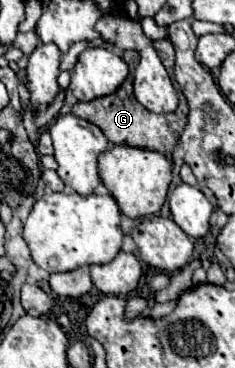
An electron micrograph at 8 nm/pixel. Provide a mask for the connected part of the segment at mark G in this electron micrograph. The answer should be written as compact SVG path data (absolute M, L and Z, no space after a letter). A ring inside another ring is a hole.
M124 51L122 59L126 61L130 73L128 73L128 79L118 87L118 91L114 91L112 95L88 101L88 103L76 103L72 107L72 113L76 117L80 117L80 119L86 119L86 121L98 125L110 143L130 145L130 147L140 147L140 149L150 149L150 151L158 151L158 153L164 153L164 155L172 155L172 151L174 151L174 147L178 143L178 137L180 137L178 131L182 131L186 127L186 123L188 123L186 97L178 91L178 109L174 113L148 111L134 97L134 89L132 89L134 71L136 71L136 65L140 63L140 53L138 51Z

